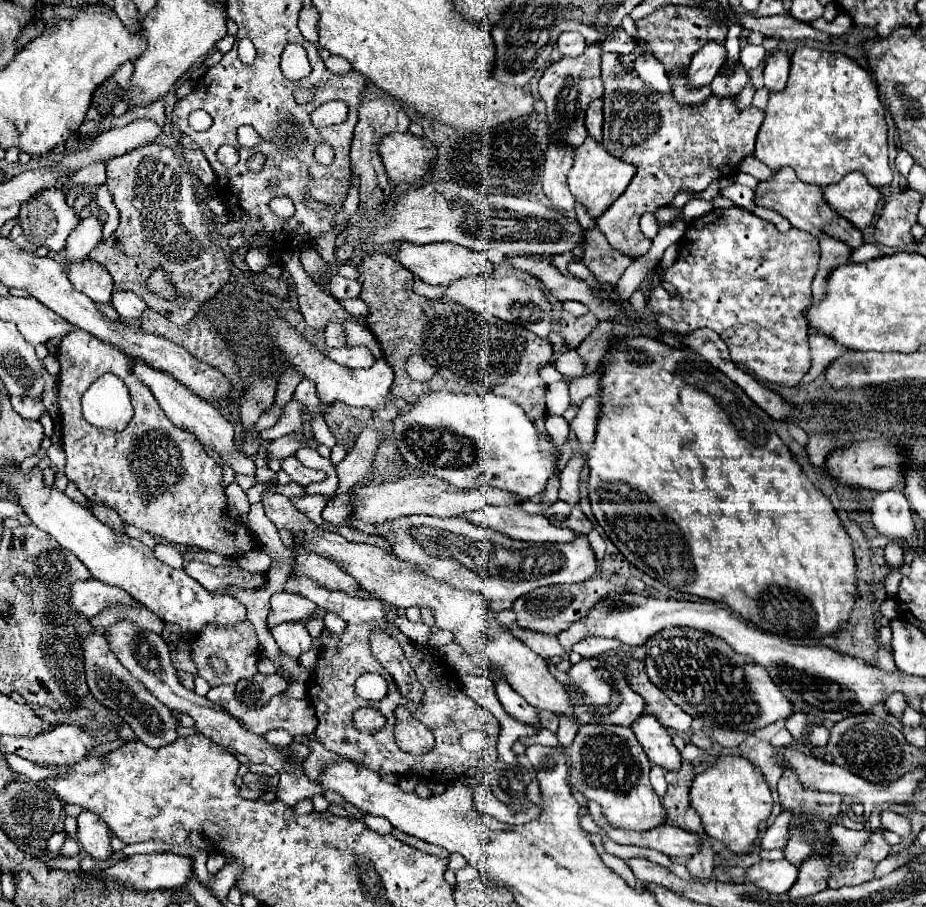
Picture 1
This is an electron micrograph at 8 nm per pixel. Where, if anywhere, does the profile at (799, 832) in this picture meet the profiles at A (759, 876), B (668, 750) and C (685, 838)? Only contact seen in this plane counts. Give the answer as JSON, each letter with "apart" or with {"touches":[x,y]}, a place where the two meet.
{"A":{"touches":[791,862]},"B":"apart","C":"apart"}

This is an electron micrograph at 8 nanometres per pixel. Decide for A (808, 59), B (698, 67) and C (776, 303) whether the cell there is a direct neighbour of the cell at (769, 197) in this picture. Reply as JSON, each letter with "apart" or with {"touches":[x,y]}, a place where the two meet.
{"A":{"touches":[798,176]},"B":"apart","C":{"touches":[806,231]}}

